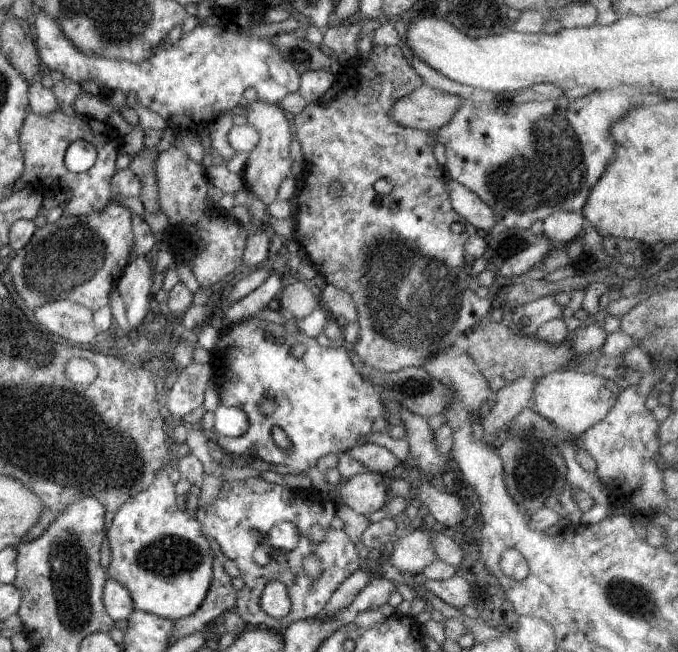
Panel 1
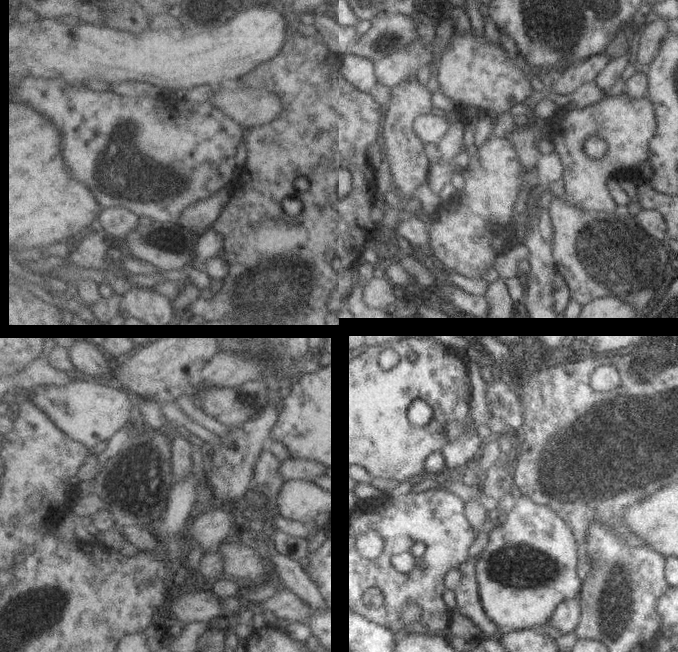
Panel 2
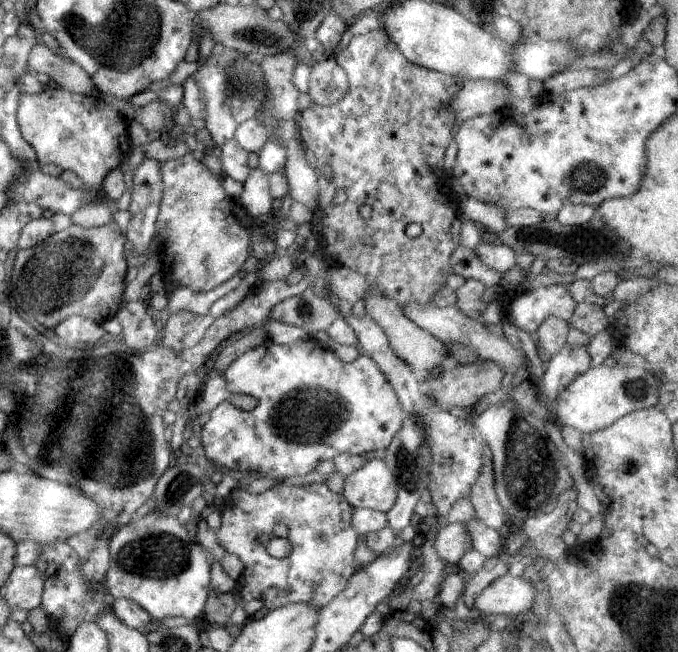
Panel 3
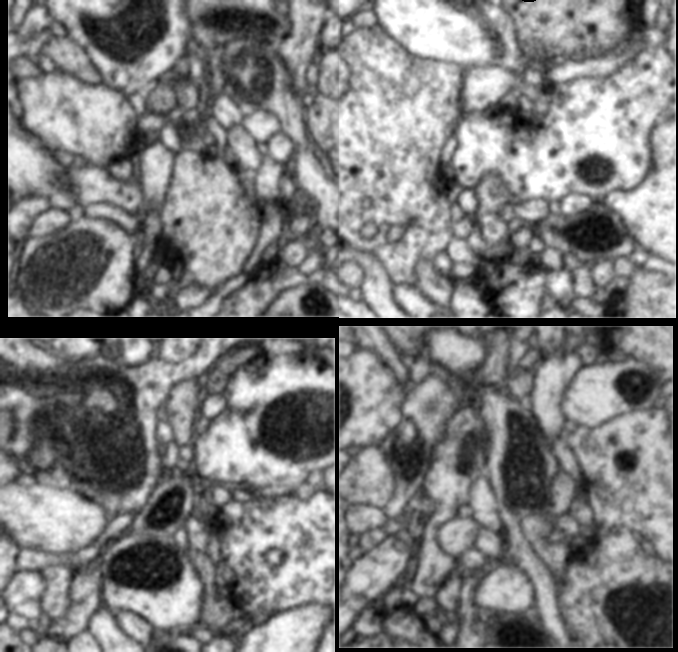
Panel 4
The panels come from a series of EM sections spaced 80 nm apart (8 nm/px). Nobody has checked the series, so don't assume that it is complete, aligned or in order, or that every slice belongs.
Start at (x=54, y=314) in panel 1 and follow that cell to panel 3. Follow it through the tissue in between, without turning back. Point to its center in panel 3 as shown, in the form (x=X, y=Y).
(x=81, y=332)

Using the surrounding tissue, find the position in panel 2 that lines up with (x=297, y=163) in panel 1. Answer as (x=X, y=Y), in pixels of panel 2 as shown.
(x=380, y=154)

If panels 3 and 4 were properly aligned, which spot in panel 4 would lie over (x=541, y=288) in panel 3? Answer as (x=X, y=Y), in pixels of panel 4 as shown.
(x=539, y=279)

